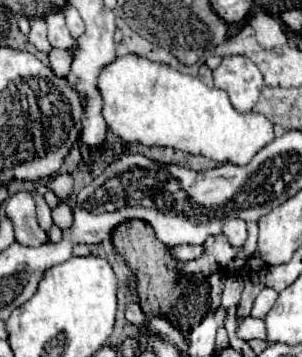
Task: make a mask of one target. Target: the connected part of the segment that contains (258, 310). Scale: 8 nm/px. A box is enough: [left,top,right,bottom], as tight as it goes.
[251,287,277,319]

